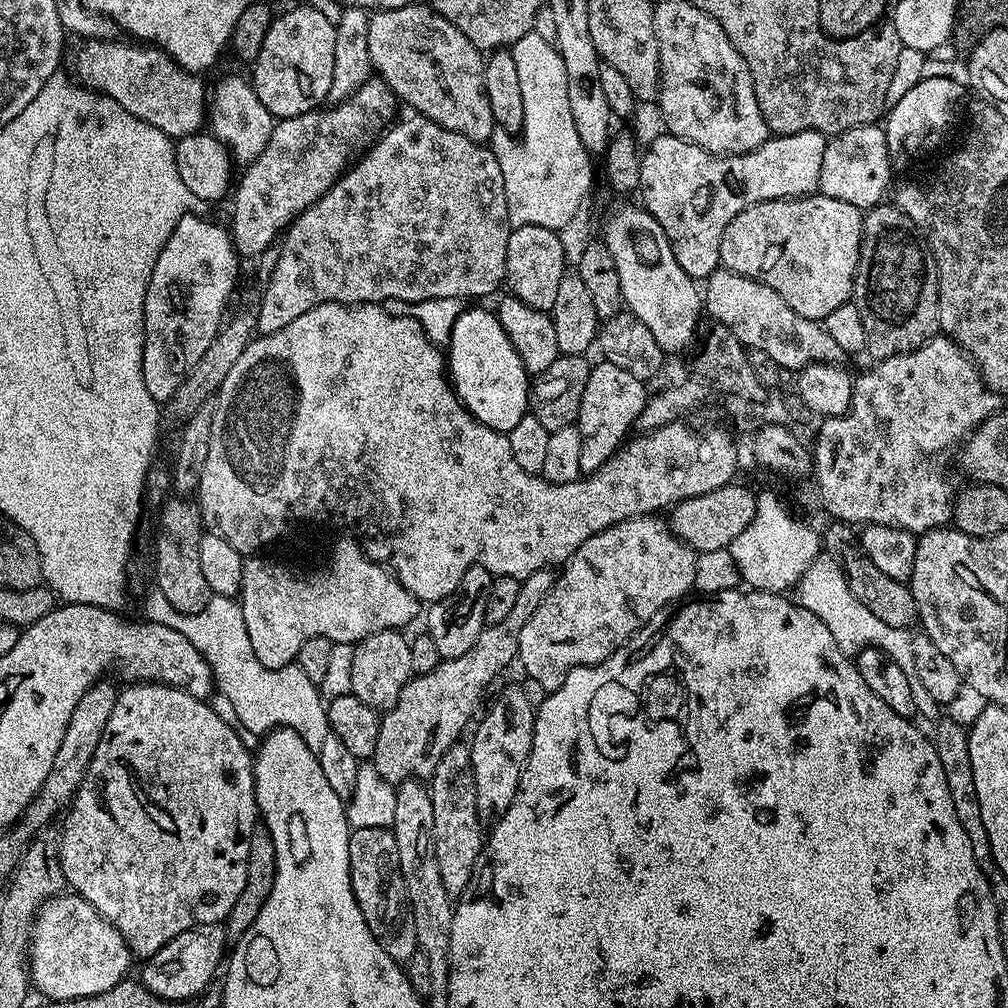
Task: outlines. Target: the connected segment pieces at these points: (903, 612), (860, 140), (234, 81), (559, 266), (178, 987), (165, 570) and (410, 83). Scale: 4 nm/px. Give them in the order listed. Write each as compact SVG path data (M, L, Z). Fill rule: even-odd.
M832 522L829 525L829 528L823 529L822 532L823 547L840 561L844 577L848 580L854 598L858 598L858 602L862 602L866 606L866 610L871 610L877 618L882 618L882 622L886 622L886 626L911 629L918 620L911 587L902 582L894 582L894 578L886 578L886 574L882 574L882 570L878 570L878 566L874 566L874 562L870 562L867 556L858 551L857 545L853 541L852 545L844 537L843 530L845 531L845 529L839 523Z
M879 123L839 132L825 143L819 191L830 198L838 198L838 202L850 202L850 206L861 210L874 208L885 199L884 191L892 180L892 164L894 160L888 155L886 134Z
M224 76L217 82L213 92L211 89L210 99L206 104L206 120L210 125L211 135L223 142L233 161L240 166L251 164L258 158L258 154L262 154L274 123L274 118L266 110L266 106L262 106L251 83L240 76Z
M527 224L521 228L513 227L508 233L508 249L506 250L506 284L511 295L516 296L526 306L534 310L551 313L558 286L566 271L564 265L564 244L560 241L559 231L546 226Z
M199 924L197 928L191 928L170 938L170 942L162 946L162 950L158 950L153 956L143 961L144 987L163 1000L188 1002L191 1001L191 996L199 997L204 989L217 979L216 967L219 964L221 967L226 956L224 944L226 945L226 932L220 924Z
M168 498L159 505L160 517L156 520L156 584L155 587L174 606L176 612L182 614L198 614L207 606L210 593L206 586L206 578L202 575L202 566L198 559L198 542L202 535L200 505L188 498Z
M409 2L406 6L398 6L397 8L382 8L373 11L369 15L370 22L370 58L372 59L372 66L375 75L379 79L385 80L390 86L392 92L401 101L404 100L412 107L413 113L424 116L428 120L433 120L438 126L442 126L446 130L454 130L458 134L462 134L466 138L470 138L475 144L483 144L491 141L492 133L497 131L498 125L494 114L490 114L490 98L486 98L486 86L484 85L484 62L486 59L485 53L481 52L479 48L474 46L474 42L470 42L470 38L466 38L466 34L462 34L462 30L458 30L458 26L454 26L446 18L442 18L442 14L438 14L435 8L429 6L427 3L416 4L416 2Z

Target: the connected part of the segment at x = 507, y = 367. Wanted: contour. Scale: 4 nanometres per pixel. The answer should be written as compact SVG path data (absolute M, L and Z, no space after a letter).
M465 307L452 327L452 336L446 345L446 371L450 377L450 383L456 389L456 397L459 398L464 409L478 422L490 426L490 430L498 430L507 433L522 422L522 418L529 415L528 390L530 387L530 375L524 368L518 351L511 344L506 330L499 324L499 318L495 311L487 312L484 308Z

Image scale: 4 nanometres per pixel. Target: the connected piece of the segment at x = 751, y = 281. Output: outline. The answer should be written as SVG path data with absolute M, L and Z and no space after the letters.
M718 267L703 281L702 304L715 323L729 328L745 348L768 354L781 370L789 368L796 374L808 364L840 364L845 359L845 352L830 338L823 323L794 314L782 296L759 278Z

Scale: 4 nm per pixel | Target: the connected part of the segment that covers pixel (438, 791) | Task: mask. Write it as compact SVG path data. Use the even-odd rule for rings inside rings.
M467 743L451 744L446 754L442 754L442 762L438 762L430 777L430 791L434 802L434 854L438 854L438 871L442 873L442 886L446 886L449 896L456 898L466 890L478 854L486 843L486 832L478 818L472 749Z

